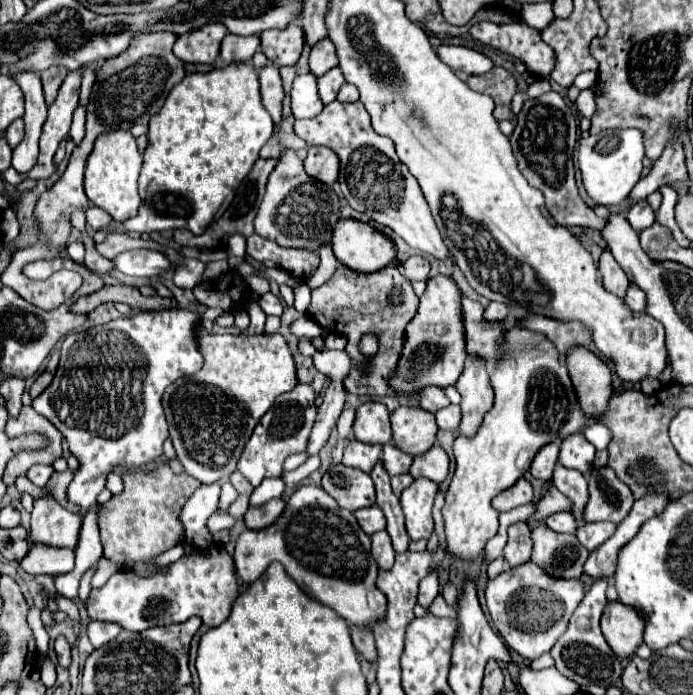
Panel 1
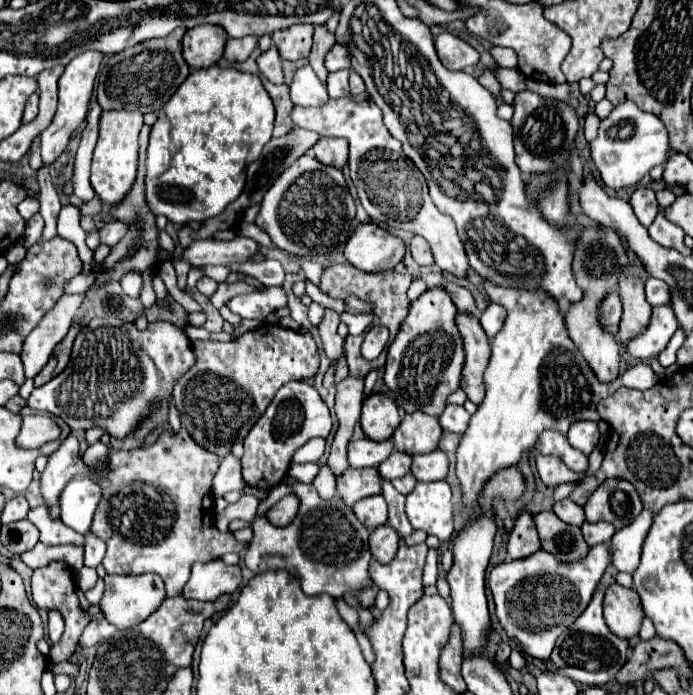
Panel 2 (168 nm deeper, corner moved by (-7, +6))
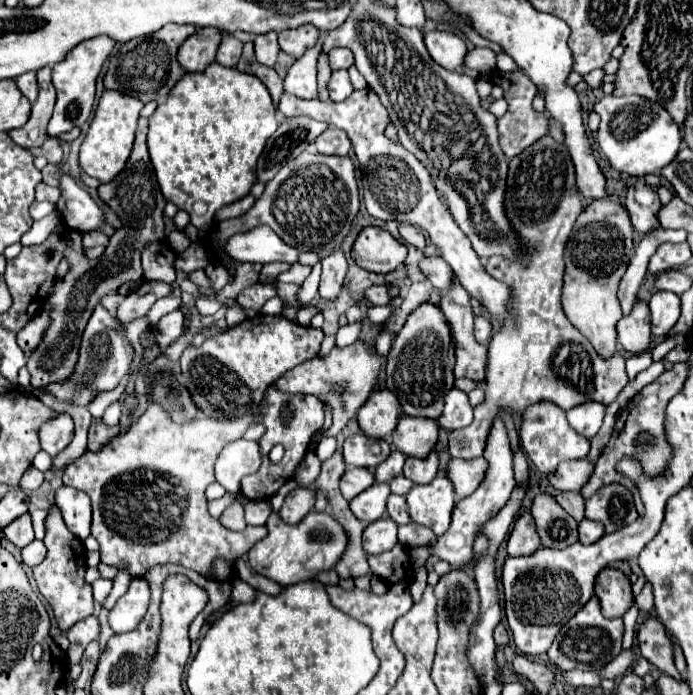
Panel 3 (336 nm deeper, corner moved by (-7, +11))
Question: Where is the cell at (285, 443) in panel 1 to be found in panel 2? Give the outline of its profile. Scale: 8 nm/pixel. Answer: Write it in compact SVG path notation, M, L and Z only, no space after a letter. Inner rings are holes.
M291 381L283 385L283 389L279 389L279 393L275 393L271 399L271 405L263 417L245 437L245 453L241 457L245 483L263 491L271 491L281 485L291 465L293 453L313 437L327 437L331 433L331 425L329 409L315 387L311 387L307 381Z

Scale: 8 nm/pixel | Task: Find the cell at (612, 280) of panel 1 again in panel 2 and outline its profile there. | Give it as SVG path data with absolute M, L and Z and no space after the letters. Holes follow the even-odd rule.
M623 277L619 281L619 295L623 303L623 317L617 327L619 341L627 345L627 341L635 339L643 333L651 319L651 305L645 299L643 281L639 277Z

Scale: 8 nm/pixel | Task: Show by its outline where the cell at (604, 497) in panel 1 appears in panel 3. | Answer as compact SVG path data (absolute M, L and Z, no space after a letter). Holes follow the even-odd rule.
M607 484L599 488L585 506L585 518L597 520L605 526L605 532L615 532L637 520L633 494L621 484Z

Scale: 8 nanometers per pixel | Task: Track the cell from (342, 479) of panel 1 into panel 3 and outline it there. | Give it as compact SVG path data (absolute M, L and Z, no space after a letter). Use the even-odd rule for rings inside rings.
M347 468L347 472L341 478L341 494L345 500L351 500L373 484L375 476L367 468Z

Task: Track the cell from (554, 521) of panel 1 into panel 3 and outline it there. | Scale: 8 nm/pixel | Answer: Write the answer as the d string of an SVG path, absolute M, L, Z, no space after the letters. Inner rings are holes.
M559 492L559 494L555 496L555 500L557 500L559 506L565 508L565 512L571 514L577 522L585 518L585 516L583 516L583 512L585 512L585 500L583 500L583 496L581 496L579 492Z

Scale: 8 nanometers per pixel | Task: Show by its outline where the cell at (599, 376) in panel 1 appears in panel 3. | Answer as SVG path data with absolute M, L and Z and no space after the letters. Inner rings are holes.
M617 196L593 200L577 218L565 246L563 308L571 324L593 344L601 358L611 358L615 354L615 326L623 316L617 300L617 286L627 270L633 250L633 226Z

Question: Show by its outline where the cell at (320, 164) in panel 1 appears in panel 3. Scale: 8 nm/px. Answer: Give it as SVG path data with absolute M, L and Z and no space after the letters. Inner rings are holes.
M327 128L323 136L315 140L315 148L319 154L335 154L335 156L347 156L351 150L351 142L343 130L337 128Z

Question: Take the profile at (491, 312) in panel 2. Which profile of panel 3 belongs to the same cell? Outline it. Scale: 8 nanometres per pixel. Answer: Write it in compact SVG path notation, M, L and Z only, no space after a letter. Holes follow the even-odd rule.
M485 316L475 318L475 338L481 344L487 344L491 338L491 320Z

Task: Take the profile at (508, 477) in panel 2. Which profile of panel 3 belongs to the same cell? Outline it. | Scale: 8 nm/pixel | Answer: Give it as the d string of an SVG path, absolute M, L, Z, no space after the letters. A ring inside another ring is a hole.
M475 458L475 460L451 460L449 464L449 480L455 486L455 492L459 498L471 496L479 484L483 482L483 476L487 474L487 460Z

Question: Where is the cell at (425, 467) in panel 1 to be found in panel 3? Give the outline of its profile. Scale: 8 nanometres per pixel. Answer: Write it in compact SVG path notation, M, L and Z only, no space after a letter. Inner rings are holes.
M433 450L427 458L407 458L403 474L415 484L429 484L439 474L439 456Z

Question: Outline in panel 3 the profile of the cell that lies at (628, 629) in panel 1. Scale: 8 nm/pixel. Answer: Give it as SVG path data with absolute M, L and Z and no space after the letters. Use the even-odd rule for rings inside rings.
M605 568L595 580L595 594L601 600L603 616L619 618L633 606L633 592L629 578L619 572Z

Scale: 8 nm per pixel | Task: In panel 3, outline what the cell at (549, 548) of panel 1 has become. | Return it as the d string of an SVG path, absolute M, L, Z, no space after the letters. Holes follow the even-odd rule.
M537 494L531 506L531 514L545 548L567 548L579 540L577 522L555 502L551 494Z

